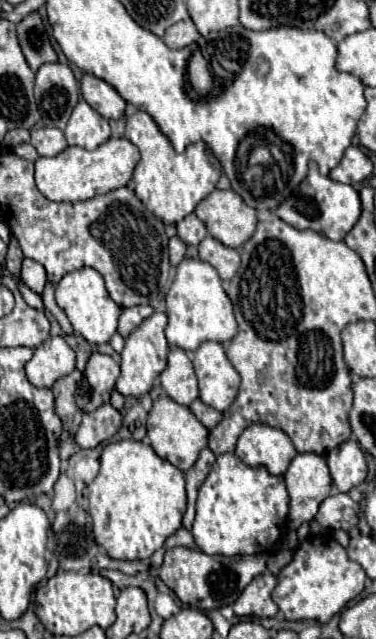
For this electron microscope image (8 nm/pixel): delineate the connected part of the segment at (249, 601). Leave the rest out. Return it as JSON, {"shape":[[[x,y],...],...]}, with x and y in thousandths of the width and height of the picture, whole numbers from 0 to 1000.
{"shape":[[[718,895],[686,898],[633,933],[622,945],[628,964],[723,967],[739,961],[739,948],[723,939],[723,923],[734,920],[734,901]]]}

